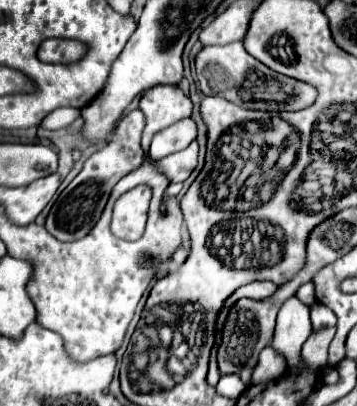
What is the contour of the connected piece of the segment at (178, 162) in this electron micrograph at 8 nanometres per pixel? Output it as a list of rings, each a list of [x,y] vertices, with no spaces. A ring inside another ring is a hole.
[[[193,141],[187,149],[177,151],[169,157],[165,157],[165,165],[167,165],[167,177],[173,183],[183,183],[193,169],[197,167],[197,157],[199,157],[199,145],[197,141]]]

